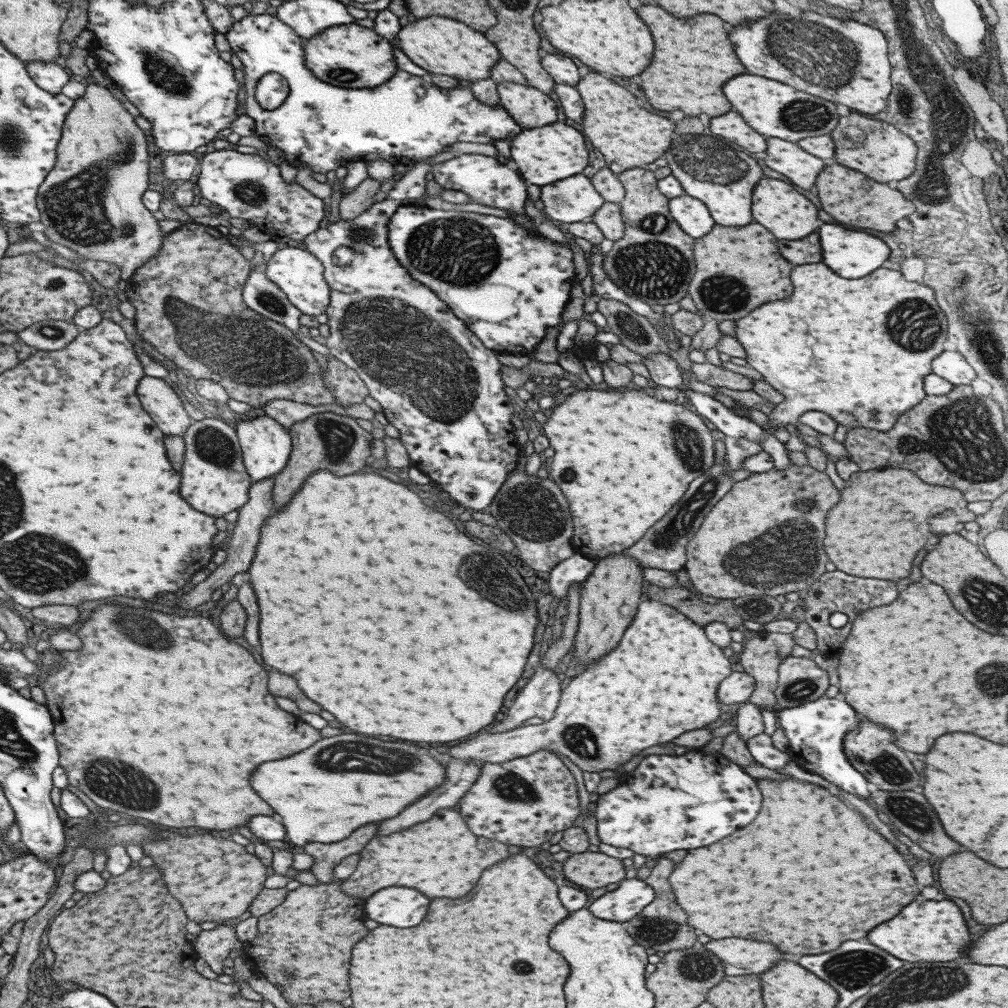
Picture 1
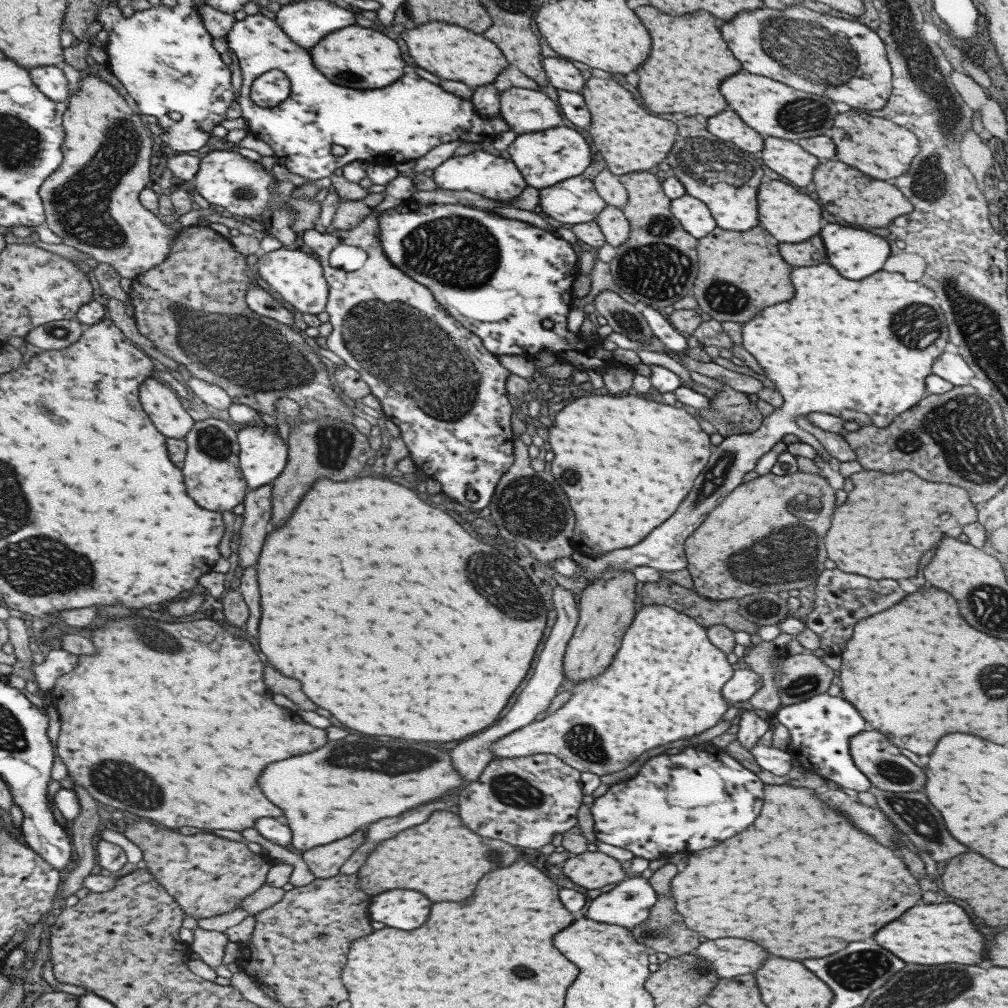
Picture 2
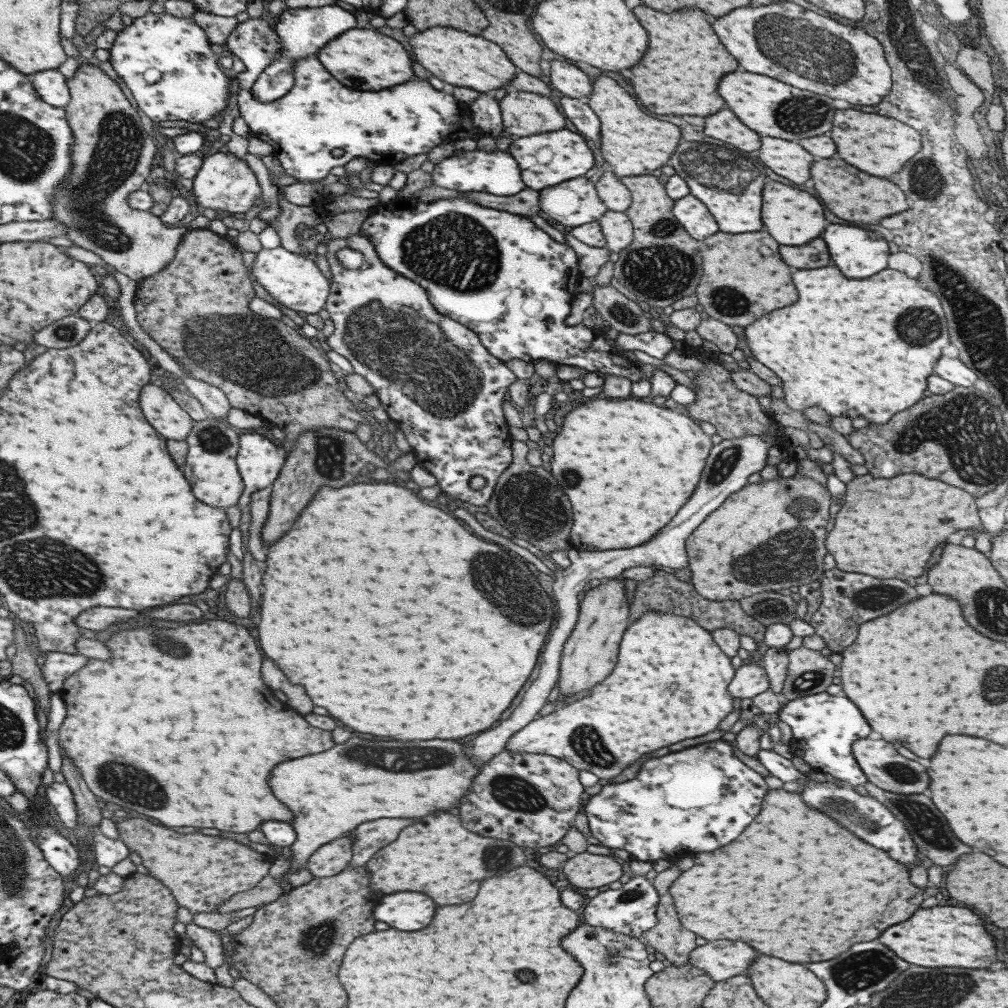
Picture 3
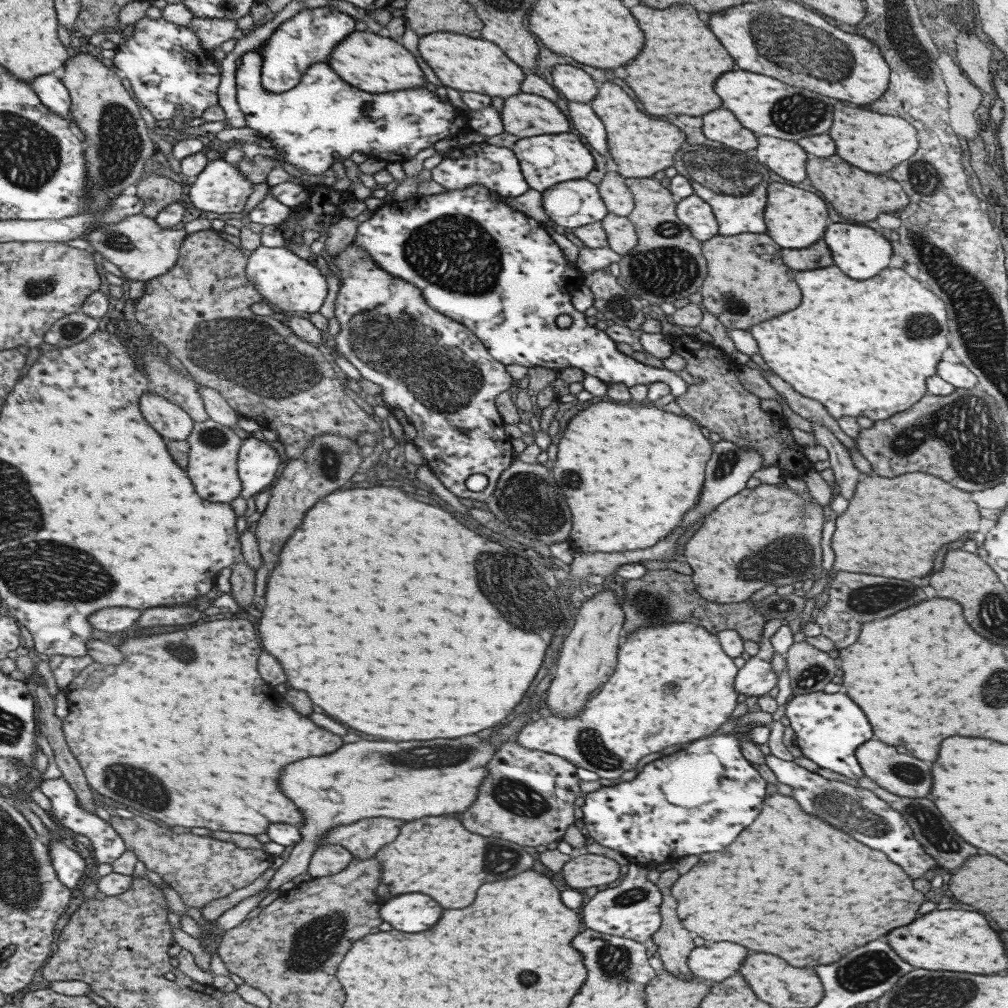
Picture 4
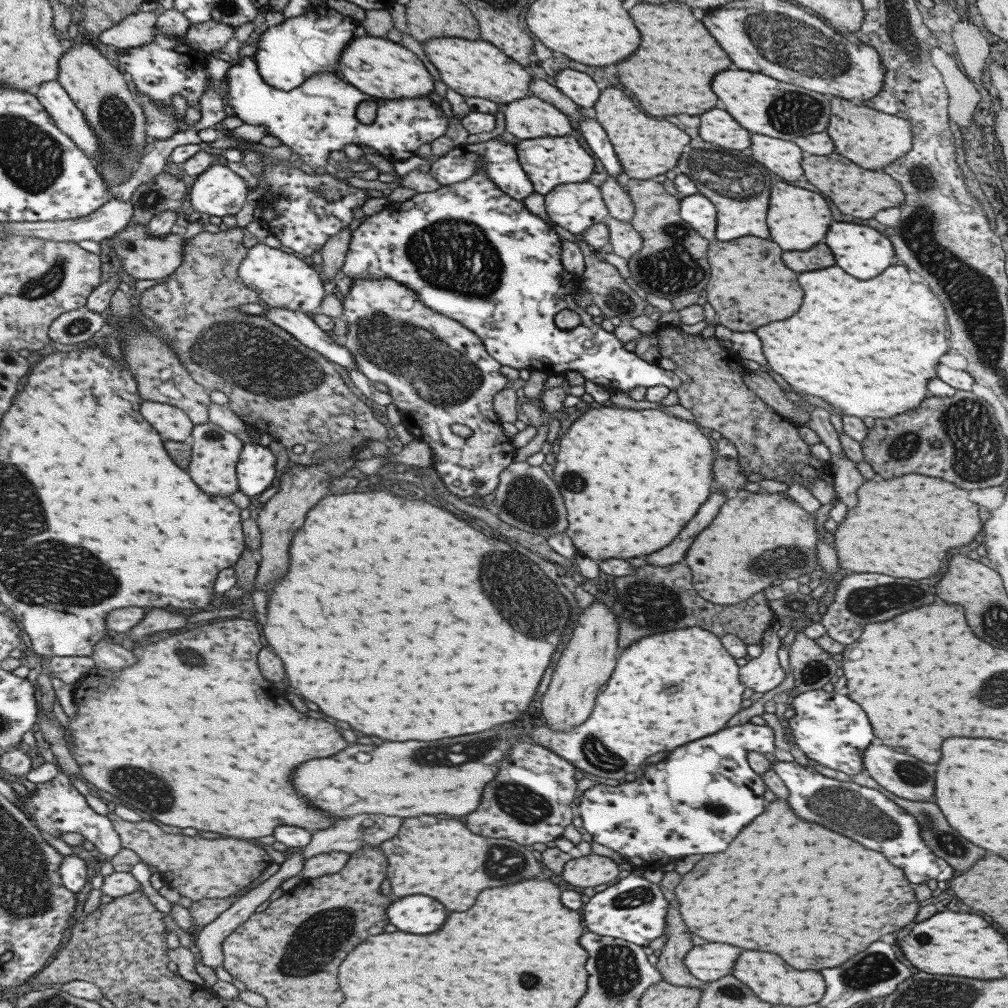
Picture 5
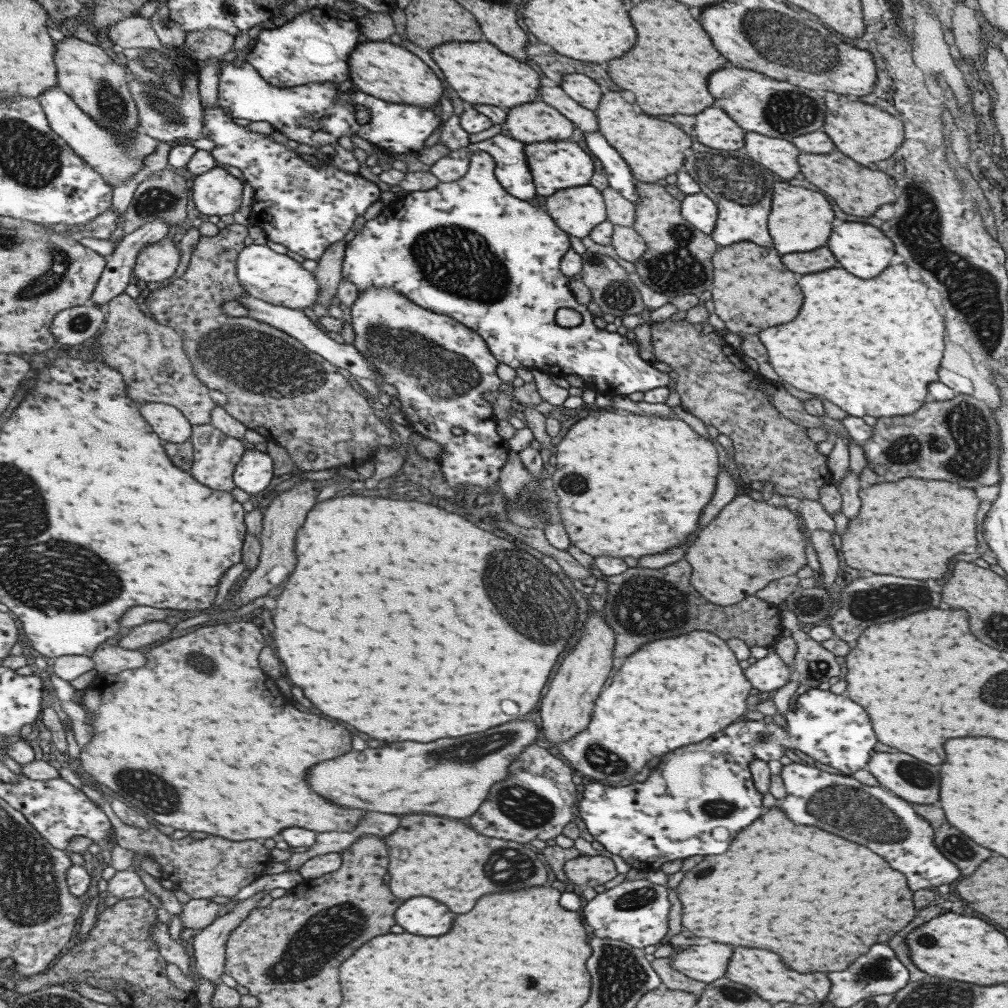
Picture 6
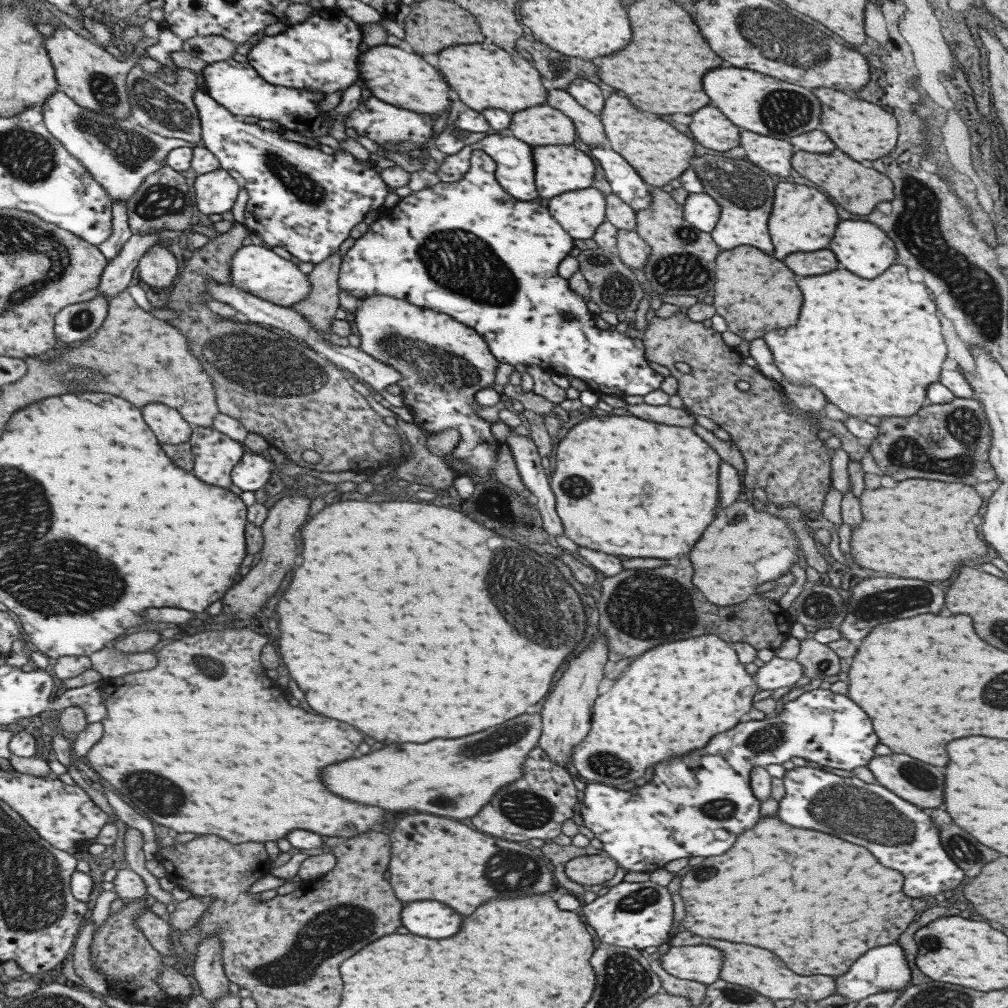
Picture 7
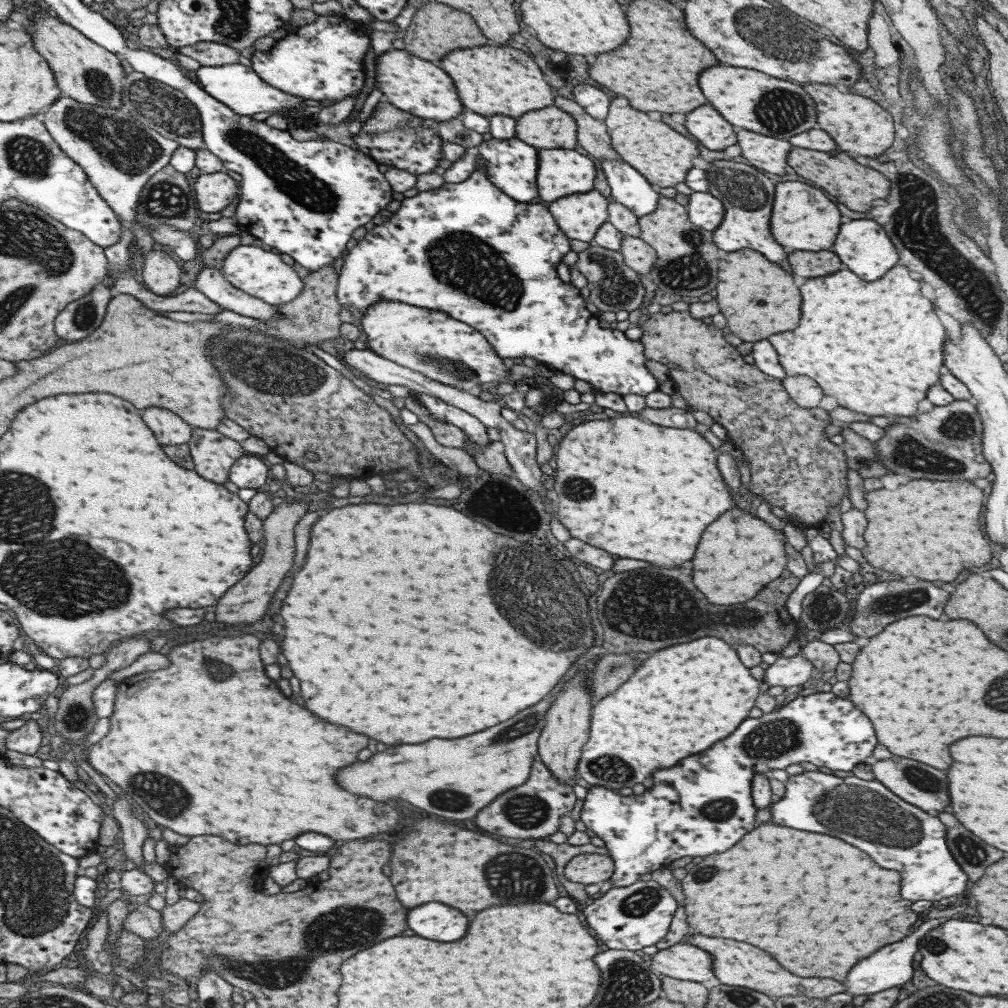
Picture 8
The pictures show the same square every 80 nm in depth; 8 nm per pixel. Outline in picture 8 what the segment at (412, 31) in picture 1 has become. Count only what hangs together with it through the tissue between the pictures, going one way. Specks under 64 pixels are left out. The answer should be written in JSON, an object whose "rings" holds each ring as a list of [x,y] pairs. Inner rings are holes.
{"rings":[[[487,43],[446,52],[441,68],[453,80],[460,103],[465,110],[487,118],[509,116],[515,120],[525,112],[553,105],[554,91],[545,82],[544,74],[527,53],[507,45]]]}

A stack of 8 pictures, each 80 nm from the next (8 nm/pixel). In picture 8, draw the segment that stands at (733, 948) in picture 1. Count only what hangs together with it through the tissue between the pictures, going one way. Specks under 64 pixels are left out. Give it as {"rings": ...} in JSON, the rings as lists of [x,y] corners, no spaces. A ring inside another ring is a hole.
{"rings":[[[677,943],[669,948],[658,950],[648,961],[659,975],[678,981],[705,982],[714,976],[712,956],[702,948],[687,943]]]}

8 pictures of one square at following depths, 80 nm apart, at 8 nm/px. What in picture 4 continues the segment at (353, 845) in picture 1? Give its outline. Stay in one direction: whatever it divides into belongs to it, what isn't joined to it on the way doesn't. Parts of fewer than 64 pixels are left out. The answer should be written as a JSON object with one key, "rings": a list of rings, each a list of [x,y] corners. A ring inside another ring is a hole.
{"rings":[[[324,844],[313,851],[306,871],[313,879],[331,876],[344,870],[351,859],[352,854],[340,844]]]}

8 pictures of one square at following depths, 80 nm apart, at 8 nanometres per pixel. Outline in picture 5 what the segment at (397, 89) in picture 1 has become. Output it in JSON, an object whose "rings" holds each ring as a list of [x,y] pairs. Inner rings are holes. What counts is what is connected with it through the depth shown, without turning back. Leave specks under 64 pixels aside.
{"rings":[[[254,56],[242,57],[238,64],[231,65],[227,70],[228,91],[225,93],[225,100],[229,104],[231,112],[245,124],[253,126],[264,126],[269,136],[275,136],[281,141],[283,146],[287,146],[293,154],[299,154],[300,162],[304,162],[312,169],[321,172],[327,162],[327,154],[332,150],[343,150],[347,144],[356,146],[369,146],[377,150],[381,156],[391,162],[407,159],[415,156],[417,148],[423,144],[430,143],[435,138],[445,134],[447,119],[442,112],[443,105],[421,96],[421,98],[404,98],[397,100],[372,100],[377,104],[375,119],[370,124],[362,124],[355,118],[355,110],[359,102],[369,100],[365,93],[351,88],[347,82],[341,82],[337,76],[330,72],[318,72],[304,80],[299,86],[288,90],[277,90],[262,82],[260,74],[257,72],[256,60]]]}

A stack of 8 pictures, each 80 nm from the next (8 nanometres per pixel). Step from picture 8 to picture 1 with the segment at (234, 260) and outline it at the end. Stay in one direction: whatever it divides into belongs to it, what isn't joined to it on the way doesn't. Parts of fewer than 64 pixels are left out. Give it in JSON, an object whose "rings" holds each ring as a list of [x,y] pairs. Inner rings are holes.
{"rings":[[[299,244],[281,246],[268,258],[264,268],[267,278],[283,292],[286,299],[299,310],[300,314],[316,317],[323,314],[329,302],[330,288],[325,282],[323,265]]]}

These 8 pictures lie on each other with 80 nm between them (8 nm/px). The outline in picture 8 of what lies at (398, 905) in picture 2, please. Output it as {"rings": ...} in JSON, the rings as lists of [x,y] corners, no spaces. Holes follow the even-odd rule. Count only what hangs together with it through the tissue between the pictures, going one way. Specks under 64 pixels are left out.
{"rings":[[[437,902],[411,908],[405,920],[407,928],[413,930],[417,936],[437,942],[459,940],[467,928],[467,918],[461,916],[461,912]]]}

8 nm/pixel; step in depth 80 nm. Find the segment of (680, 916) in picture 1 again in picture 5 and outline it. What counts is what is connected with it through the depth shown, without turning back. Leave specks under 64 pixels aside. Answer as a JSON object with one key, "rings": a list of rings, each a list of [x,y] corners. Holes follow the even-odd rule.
{"rings":[[[671,871],[662,873],[661,880],[657,884],[667,903],[664,932],[667,939],[660,949],[661,953],[654,967],[660,972],[661,978],[669,984],[702,988],[704,984],[697,980],[683,964],[684,956],[693,944],[689,941],[690,936],[681,922],[678,902],[673,896],[673,886],[677,882],[679,882],[679,874]]]}

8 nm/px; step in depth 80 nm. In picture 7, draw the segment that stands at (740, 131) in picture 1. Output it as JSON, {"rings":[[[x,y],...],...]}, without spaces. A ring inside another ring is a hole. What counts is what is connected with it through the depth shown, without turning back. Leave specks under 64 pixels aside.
{"rings":[[[705,106],[691,114],[693,122],[689,124],[689,132],[703,148],[727,152],[739,146],[739,130],[733,126],[717,108]]]}

